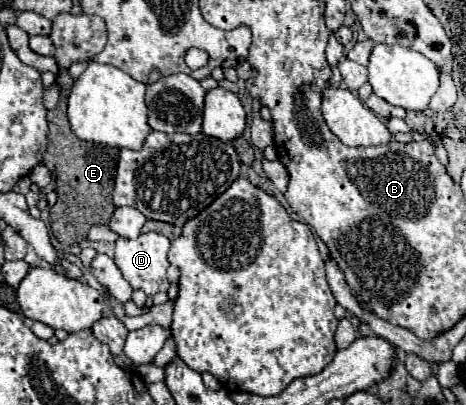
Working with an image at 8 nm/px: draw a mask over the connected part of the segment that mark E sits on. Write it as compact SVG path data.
M60 70L56 76L60 86L60 102L54 110L48 110L48 148L44 154L44 164L56 176L56 192L58 202L50 208L50 228L56 240L62 246L78 244L88 236L88 230L94 224L108 224L116 206L112 206L112 190L114 190L114 176L118 164L118 150L110 146L90 144L78 140L72 134L66 118L68 94L72 88L72 78L68 70Z

